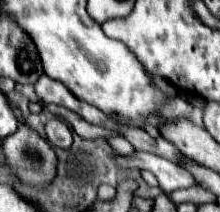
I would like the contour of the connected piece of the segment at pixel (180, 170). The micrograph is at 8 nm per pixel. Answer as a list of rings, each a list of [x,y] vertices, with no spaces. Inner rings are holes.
[[[136,153],[136,155],[128,155],[128,157],[118,157],[116,159],[120,167],[124,169],[146,169],[152,171],[160,183],[160,189],[164,193],[172,193],[176,189],[188,189],[198,185],[198,181],[180,165],[162,159],[158,155],[152,153]]]

